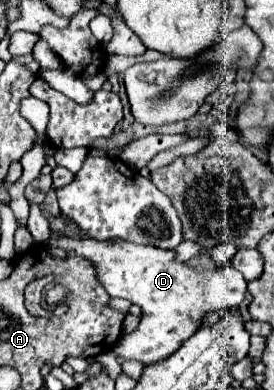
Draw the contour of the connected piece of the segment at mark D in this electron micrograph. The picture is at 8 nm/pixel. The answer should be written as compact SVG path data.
M62 237L62 239L50 239L48 249L56 257L68 257L68 255L78 255L84 259L90 259L98 271L98 279L104 285L104 289L112 297L122 297L122 299L134 299L140 309L150 309L150 315L142 315L142 321L132 333L124 333L118 343L112 347L112 353L118 359L124 361L140 361L142 365L154 365L164 359L168 359L172 353L178 351L178 347L192 337L198 327L200 319L208 311L216 309L230 309L238 307L246 299L246 281L244 277L234 269L234 267L218 267L218 271L194 271L186 267L186 263L176 263L174 253L150 245L136 245L128 241L116 241L116 243L104 243L104 241L94 241L94 239L78 239L78 237Z

